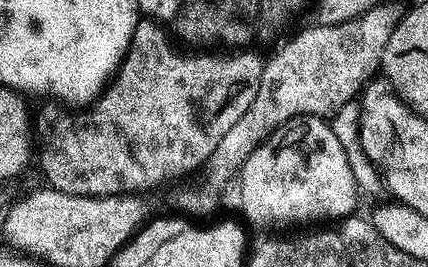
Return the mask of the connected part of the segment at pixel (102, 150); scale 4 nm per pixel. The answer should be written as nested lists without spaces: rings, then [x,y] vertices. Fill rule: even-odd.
[[[139,21],[123,63],[86,112],[72,112],[55,104],[47,104],[51,106],[41,107],[39,115],[34,115],[37,162],[39,158],[48,187],[86,198],[97,198],[97,192],[121,194],[133,188],[150,192],[162,182],[171,182],[182,174],[191,174],[195,169],[203,168],[217,144],[224,139],[225,132],[248,111],[260,87],[265,63],[263,58],[247,54],[251,52],[229,52],[225,58],[213,58],[209,52],[182,54],[171,47],[172,39],[169,34],[167,39],[163,30],[166,29],[156,21]]]

